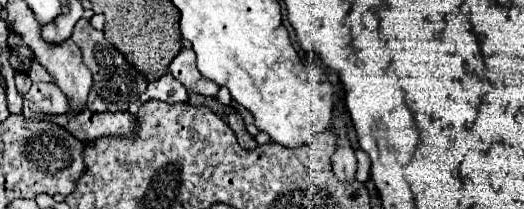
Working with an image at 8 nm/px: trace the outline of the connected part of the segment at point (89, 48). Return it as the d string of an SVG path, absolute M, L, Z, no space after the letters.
M79 20L75 24L75 28L73 28L73 36L71 38L81 48L83 60L89 66L89 70L93 72L93 86L91 86L91 92L89 92L89 98L87 98L87 108L91 112L119 112L119 110L127 110L133 102L139 100L139 96L147 88L145 76L135 66L131 66L125 60L125 56L115 46L111 46L105 40L103 32L95 30L89 24L89 20Z

